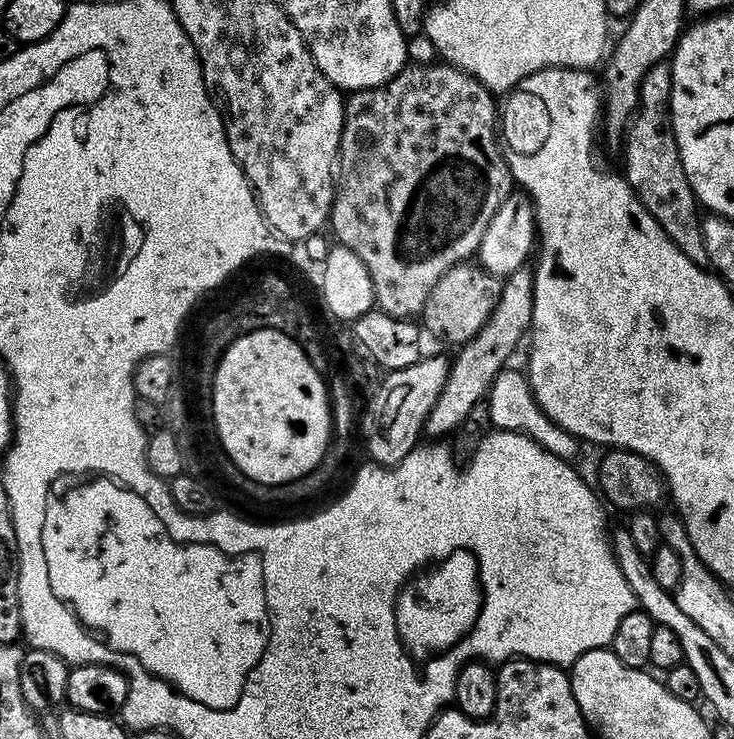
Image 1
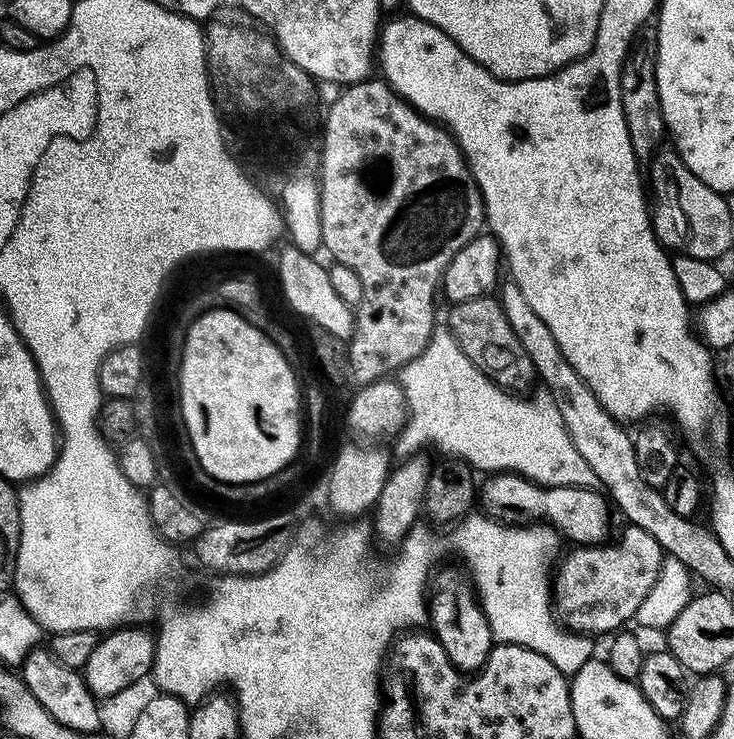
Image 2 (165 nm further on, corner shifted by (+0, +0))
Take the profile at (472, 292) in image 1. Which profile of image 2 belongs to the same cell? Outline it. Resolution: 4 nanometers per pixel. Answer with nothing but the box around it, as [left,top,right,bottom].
[447,295,537,394]

